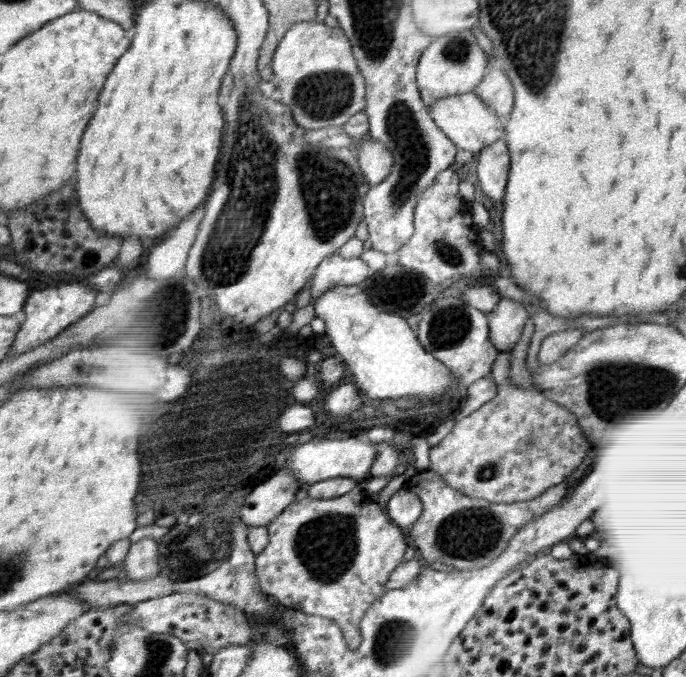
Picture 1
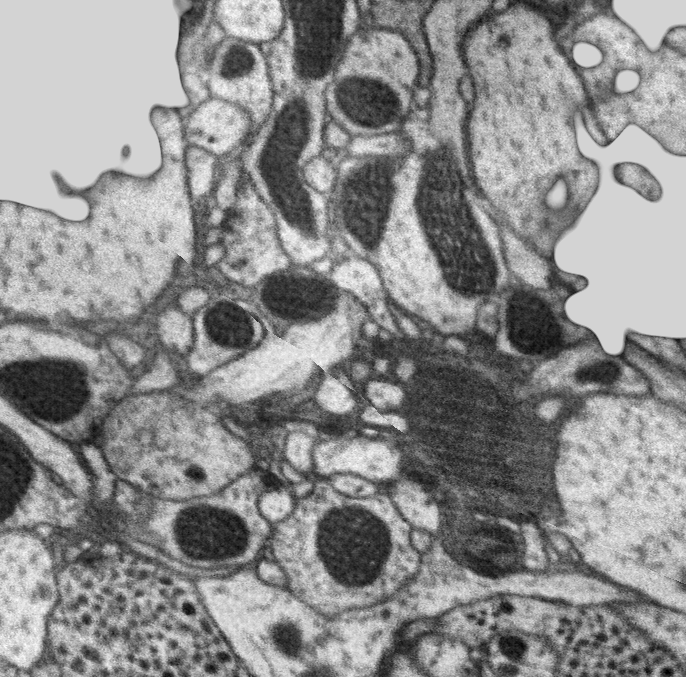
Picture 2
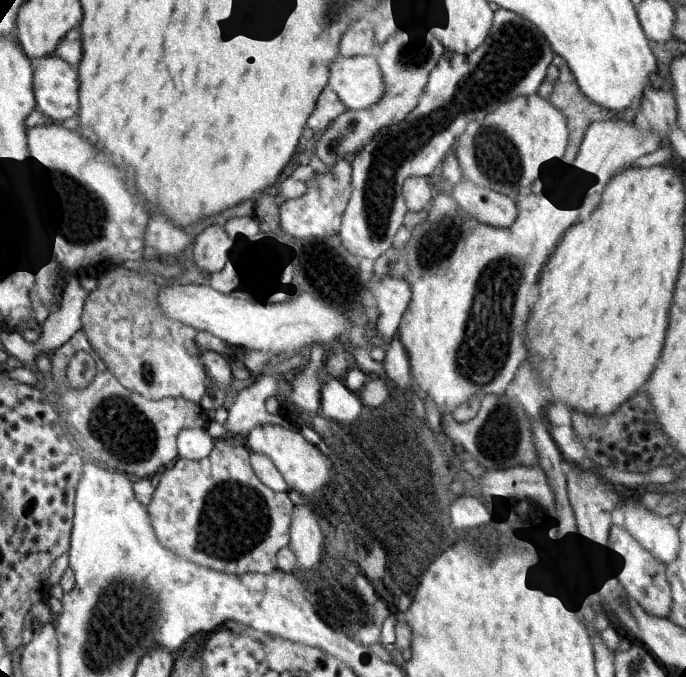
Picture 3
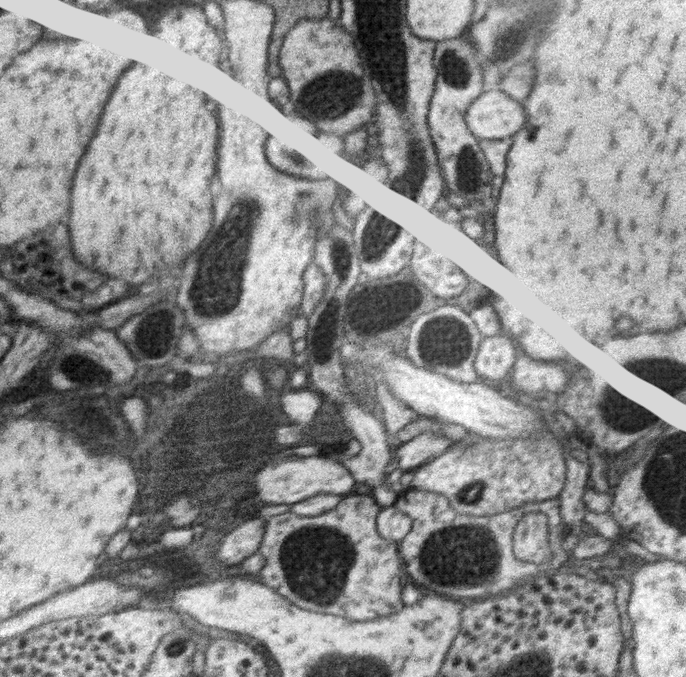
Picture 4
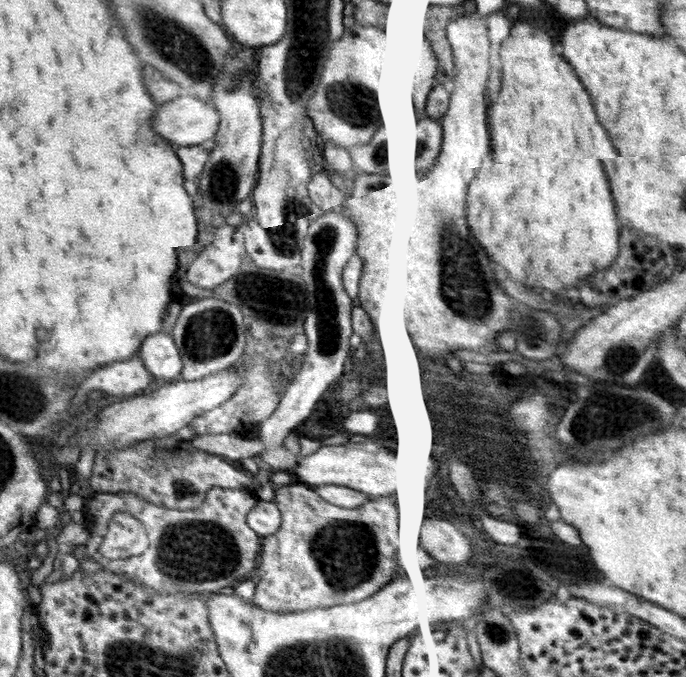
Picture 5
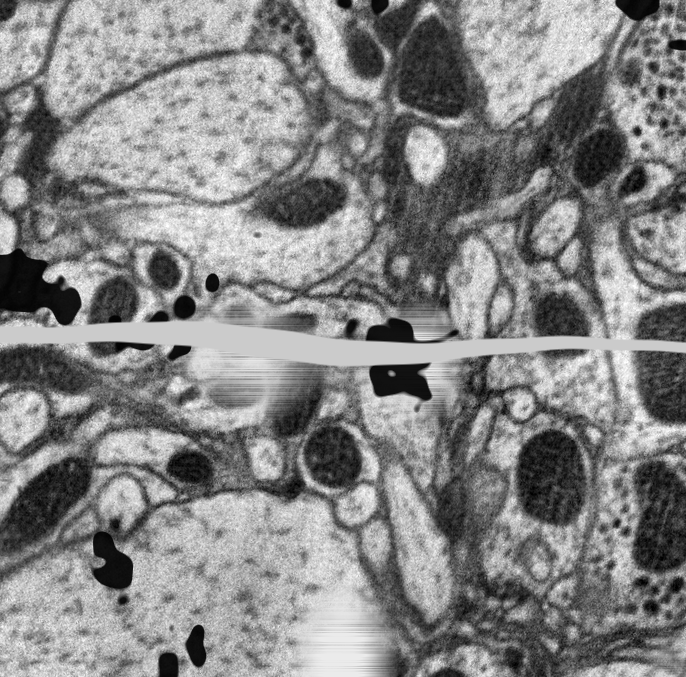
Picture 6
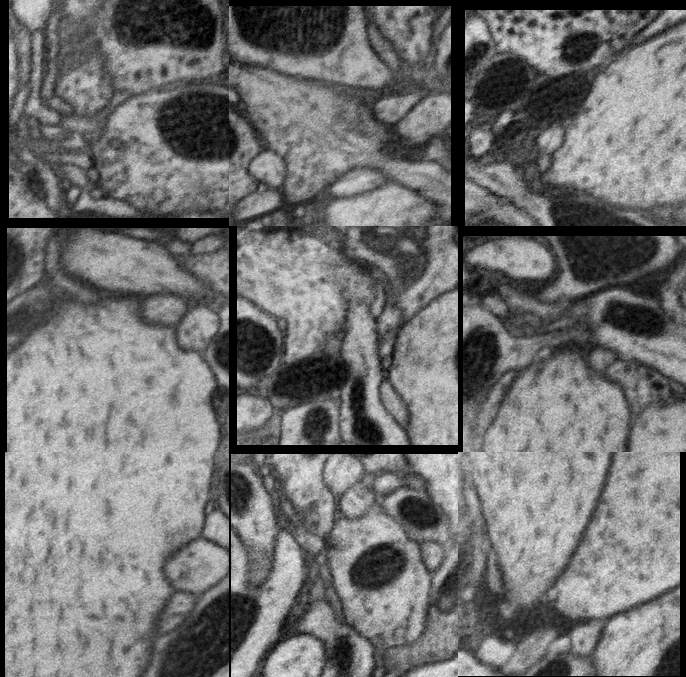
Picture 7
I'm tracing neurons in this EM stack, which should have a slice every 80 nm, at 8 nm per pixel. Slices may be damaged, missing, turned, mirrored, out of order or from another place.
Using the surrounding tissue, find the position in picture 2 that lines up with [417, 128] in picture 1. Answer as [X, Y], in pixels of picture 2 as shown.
[274, 132]

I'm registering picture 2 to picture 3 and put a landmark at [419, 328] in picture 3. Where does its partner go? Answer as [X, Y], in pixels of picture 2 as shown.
[404, 289]

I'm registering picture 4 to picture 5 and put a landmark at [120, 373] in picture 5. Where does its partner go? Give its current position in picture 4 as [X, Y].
[536, 379]

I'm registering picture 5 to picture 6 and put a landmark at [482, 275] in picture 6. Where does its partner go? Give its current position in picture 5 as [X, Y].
[376, 478]

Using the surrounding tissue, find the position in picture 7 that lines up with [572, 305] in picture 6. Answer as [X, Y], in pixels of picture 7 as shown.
[350, 113]

